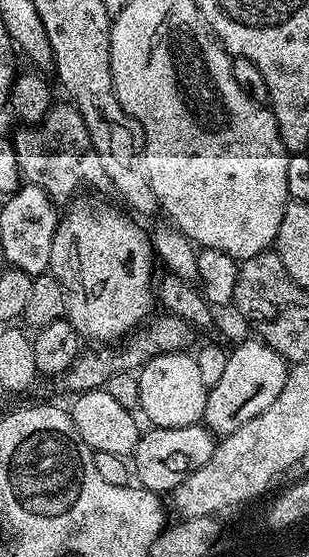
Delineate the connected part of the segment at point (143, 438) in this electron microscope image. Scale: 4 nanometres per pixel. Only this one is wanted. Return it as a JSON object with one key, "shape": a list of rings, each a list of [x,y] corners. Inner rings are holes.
{"shape":[[[202,424],[185,428],[157,426],[148,431],[148,434],[147,431],[140,433],[133,455],[133,474],[144,490],[174,492],[186,478],[197,472],[197,468],[201,468],[201,464],[207,463],[215,451],[216,435]]]}

